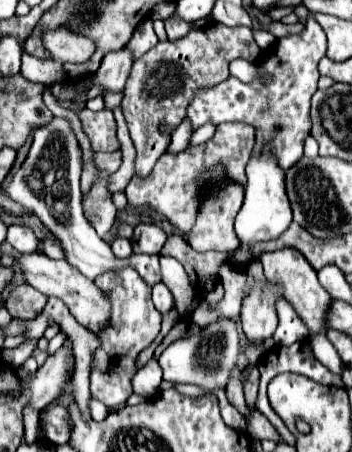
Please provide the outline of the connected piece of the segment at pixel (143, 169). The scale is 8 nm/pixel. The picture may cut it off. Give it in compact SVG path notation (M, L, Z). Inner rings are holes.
M210 24L200 30L190 30L188 36L176 40L176 42L160 42L152 50L148 50L142 58L138 58L132 66L130 80L124 88L124 100L122 100L122 112L132 136L132 142L136 146L136 162L134 162L134 176L146 178L150 176L156 160L164 154L164 150L170 144L170 132L182 122L182 116L186 112L186 104L190 102L190 92L196 92L198 88L208 88L214 84L224 82L228 74L228 64L234 58L246 58L254 62L260 54L260 48L252 36L252 30L246 26L228 28L222 24ZM160 126L168 126L168 130L160 130Z

